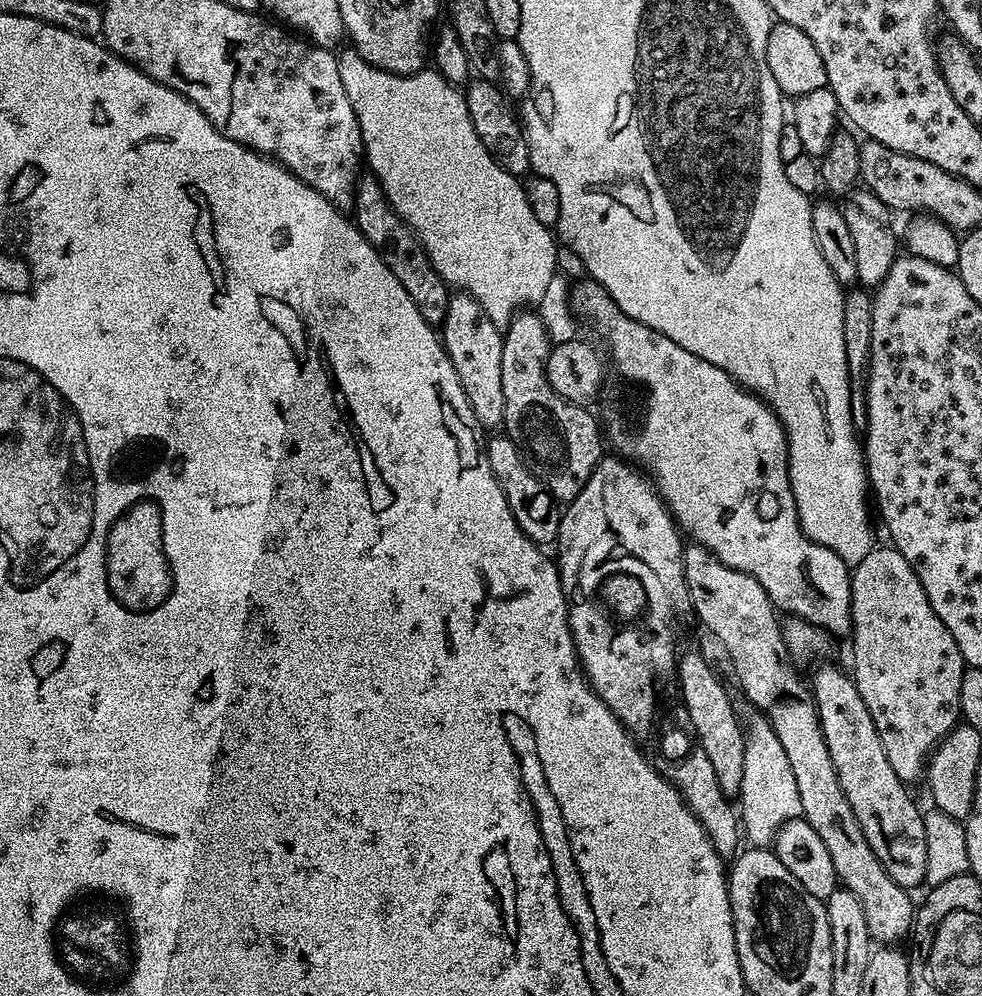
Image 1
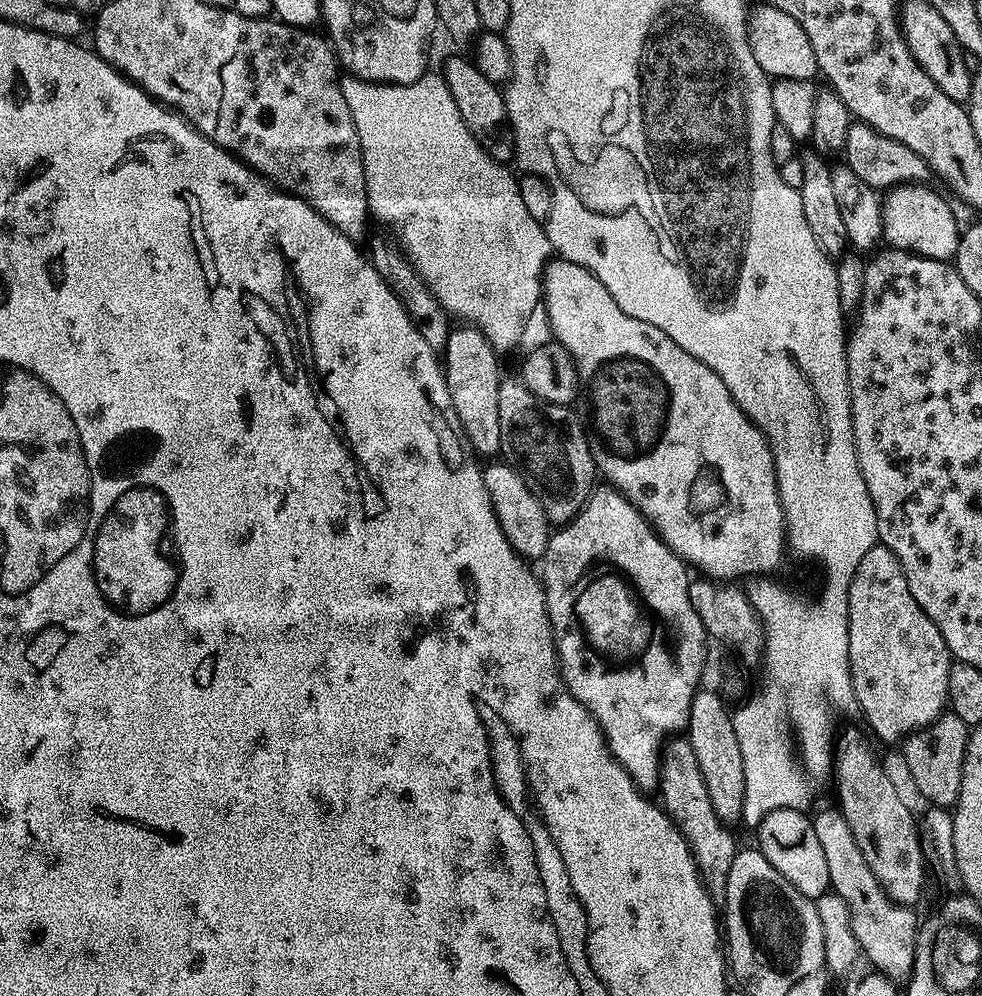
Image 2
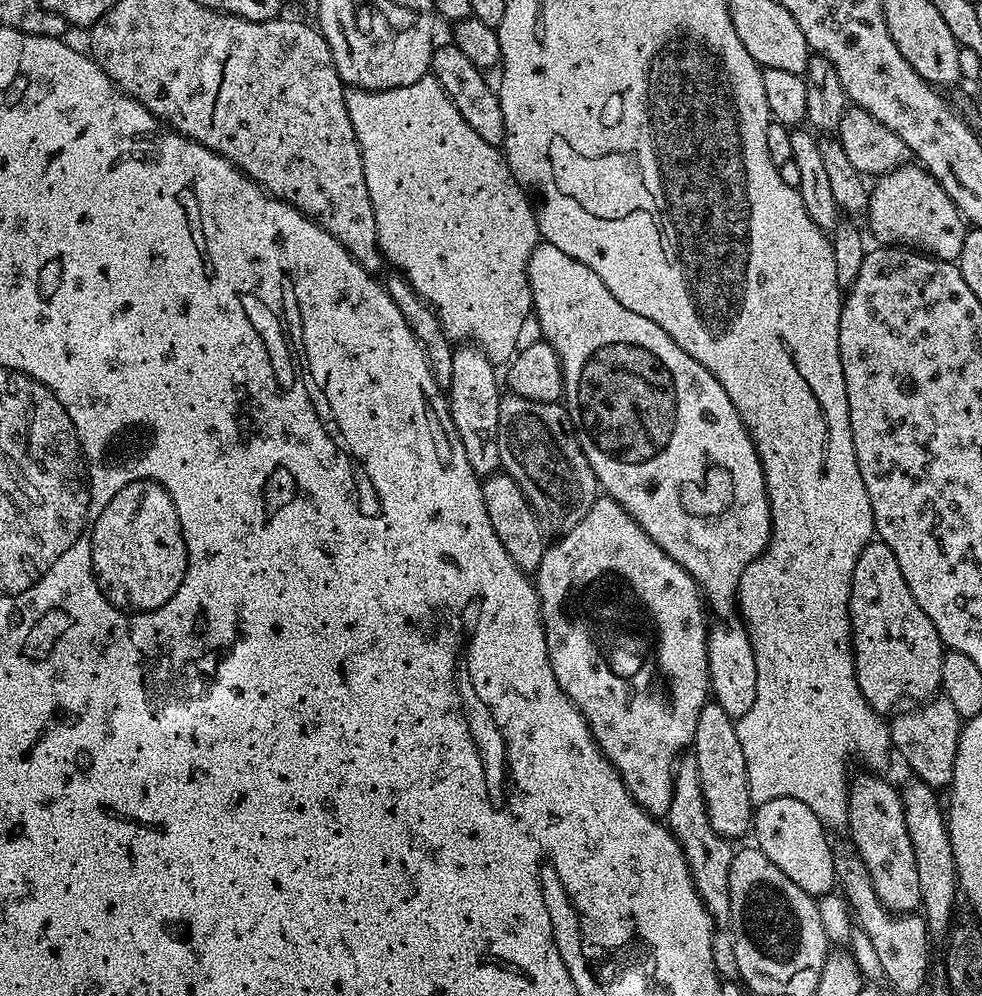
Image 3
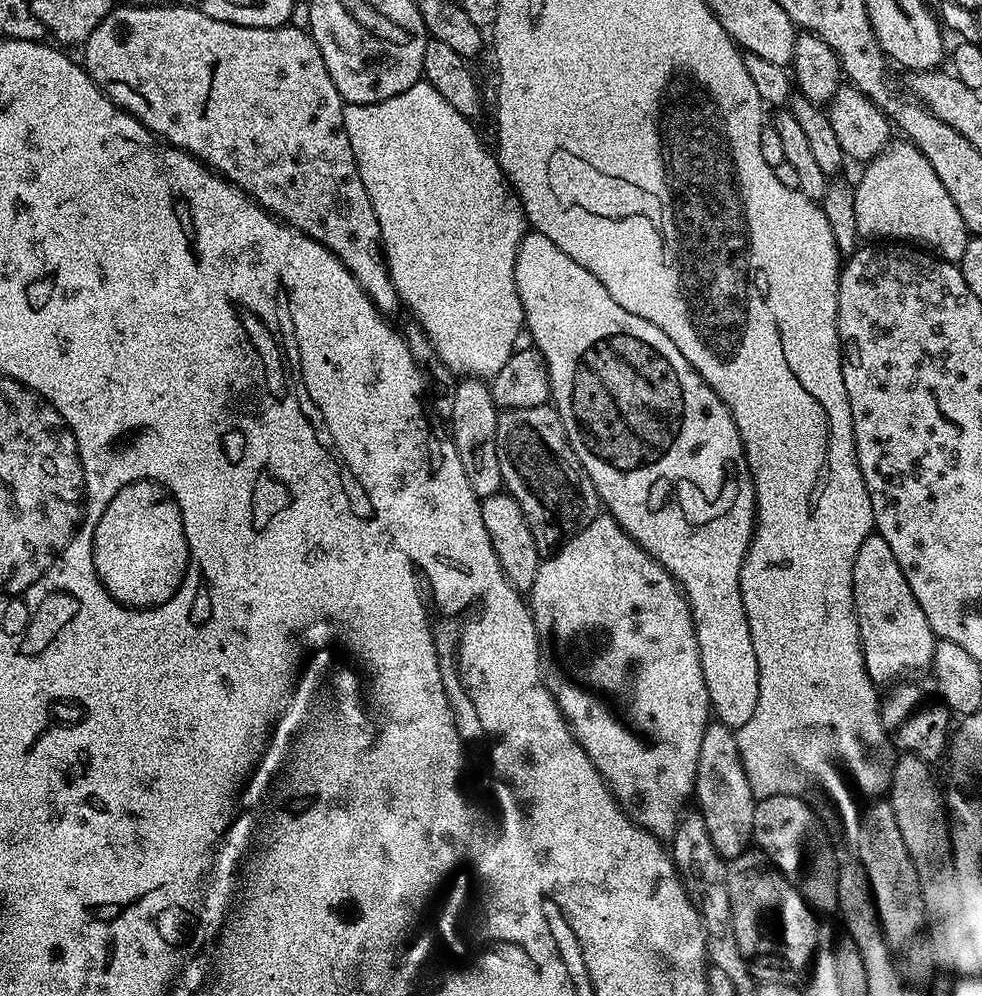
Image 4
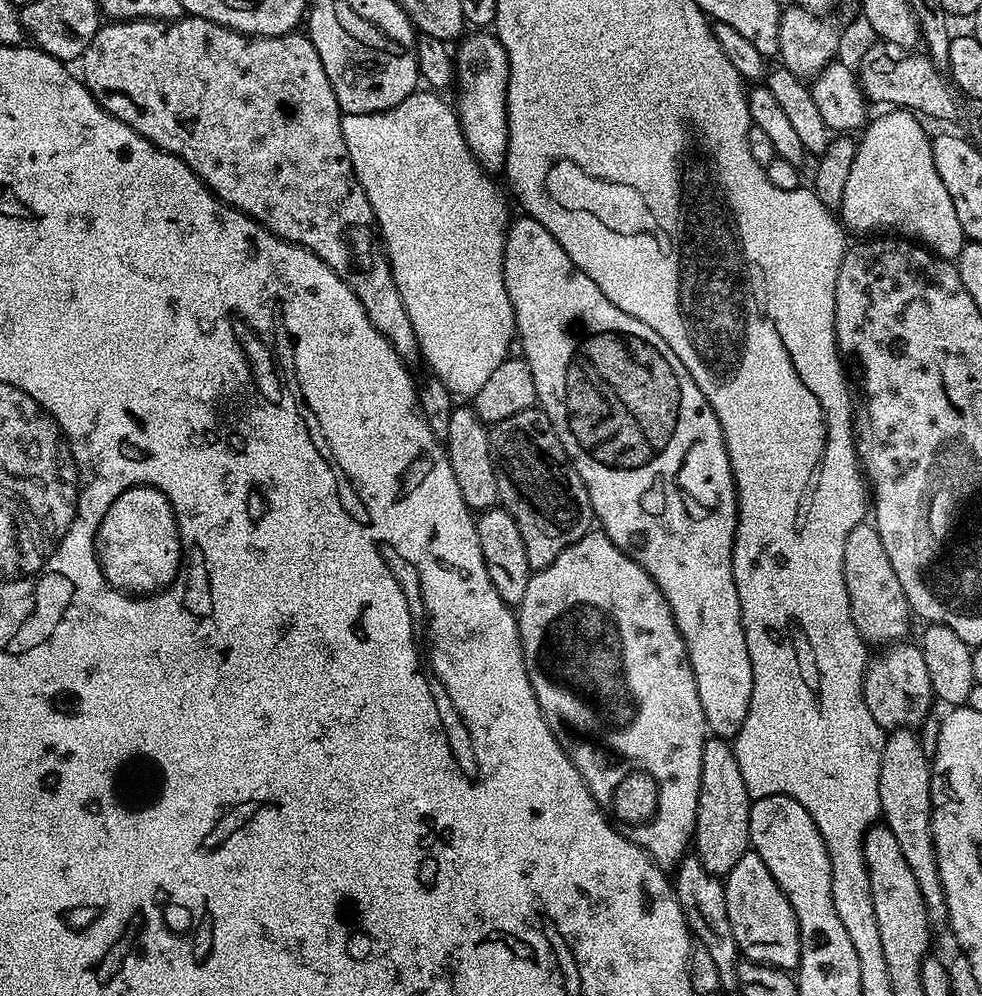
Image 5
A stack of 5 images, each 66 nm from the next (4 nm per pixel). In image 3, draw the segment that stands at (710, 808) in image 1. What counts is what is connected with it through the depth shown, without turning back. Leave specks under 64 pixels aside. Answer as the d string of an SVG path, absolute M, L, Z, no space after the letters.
M694 754L683 755L677 761L673 773L671 804L666 813L667 827L679 842L684 854L684 861L691 874L700 900L707 908L713 923L711 938L711 954L717 973L724 980L740 980L737 955L734 954L735 933L732 930L732 915L730 914L729 868L734 855L731 844L725 837L710 826L709 814L706 810L705 796L702 794L700 775L698 774L697 758Z

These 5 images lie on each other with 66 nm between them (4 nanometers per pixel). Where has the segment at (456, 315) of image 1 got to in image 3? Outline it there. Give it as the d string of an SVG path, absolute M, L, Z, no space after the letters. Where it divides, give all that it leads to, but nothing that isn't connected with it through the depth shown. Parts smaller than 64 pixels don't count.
M460 346L453 351L454 374L450 378L450 386L446 390L449 405L452 409L452 421L456 427L458 438L462 442L462 450L466 450L466 462L475 470L476 475L487 478L500 468L498 454L498 410L502 395L501 381L496 381L497 369L491 360L479 349L472 346Z

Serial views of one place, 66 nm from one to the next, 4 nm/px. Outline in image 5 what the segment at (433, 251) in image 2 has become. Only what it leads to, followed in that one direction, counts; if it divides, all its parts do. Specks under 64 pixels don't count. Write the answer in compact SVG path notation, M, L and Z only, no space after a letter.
M417 90L390 110L374 114L346 112L341 115L340 121L342 138L346 138L346 154L350 154L354 174L370 202L372 213L376 215L378 236L388 257L388 265L392 268L392 277L398 286L398 294L402 294L402 306L406 306L406 314L410 314L410 326L414 326L423 363L426 362L432 367L429 368L431 375L437 376L452 391L453 397L473 398L485 385L490 374L497 370L504 360L509 359L508 347L512 344L512 336L514 340L516 316L512 312L512 303L504 285L504 237L508 231L510 215L508 216L508 204L504 201L499 186L488 177L491 175L477 164L476 157L468 149L453 107L449 103L444 104L438 96L441 95L432 90Z

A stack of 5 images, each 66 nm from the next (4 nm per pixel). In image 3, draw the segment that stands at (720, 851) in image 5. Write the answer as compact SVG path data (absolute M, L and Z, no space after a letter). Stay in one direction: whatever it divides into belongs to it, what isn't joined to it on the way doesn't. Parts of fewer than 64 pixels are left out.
M718 703L704 704L698 714L698 726L691 747L697 758L710 826L725 838L744 836L747 832L749 835L754 824L754 805L748 789L746 758L742 758L742 742L738 742L734 717L726 714Z

